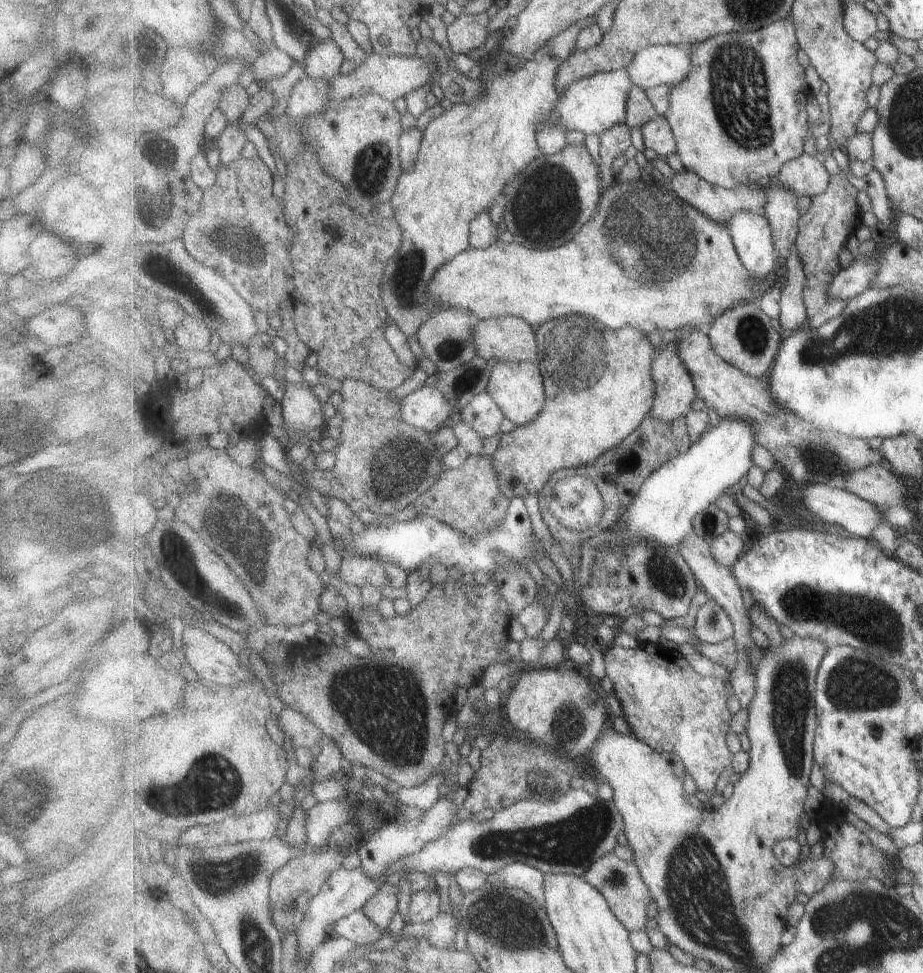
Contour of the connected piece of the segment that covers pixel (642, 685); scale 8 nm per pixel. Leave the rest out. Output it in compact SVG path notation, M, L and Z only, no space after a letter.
M641 643L634 649L626 649L612 644L603 656L606 675L611 680L617 699L622 707L623 717L627 720L631 734L653 747L653 750L675 753L681 757L686 772L697 784L698 790L708 798L715 792L719 776L733 762L731 748L727 748L725 736L729 734L731 718L727 706L727 684L719 677L702 675L688 661L679 649L663 648L661 644Z

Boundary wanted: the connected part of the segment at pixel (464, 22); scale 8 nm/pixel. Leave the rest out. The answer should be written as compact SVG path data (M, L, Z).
M483 14L459 15L448 27L448 44L453 54L469 54L487 42L492 18Z

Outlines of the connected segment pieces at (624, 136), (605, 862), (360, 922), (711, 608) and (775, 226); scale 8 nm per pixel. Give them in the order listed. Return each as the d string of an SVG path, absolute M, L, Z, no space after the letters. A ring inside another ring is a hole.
M619 123L599 135L600 163L602 170L602 188L607 191L618 180L617 174L611 174L613 162L631 148L631 127L627 123Z
M614 853L606 854L604 857L596 860L585 872L583 878L597 887L597 890L604 894L612 907L613 914L630 930L640 931L648 926L650 919L647 917L647 906L651 901L648 884L644 881L637 863L633 861L625 862L615 856Z
M362 910L348 914L334 923L330 936L345 937L357 946L374 946L387 932L373 922Z
M713 598L700 606L694 622L696 635L704 643L718 643L734 636L734 624L727 611Z
M777 182L767 188L770 200L766 205L766 218L772 227L778 265L785 265L796 247L800 236L800 219L802 218L797 206L799 196L791 190L786 190Z

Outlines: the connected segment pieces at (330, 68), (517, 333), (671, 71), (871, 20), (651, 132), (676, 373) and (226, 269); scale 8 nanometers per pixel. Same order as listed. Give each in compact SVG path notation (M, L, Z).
M332 36L313 45L301 63L305 74L311 78L331 80L339 75L339 68L345 60L341 47Z
M516 317L480 321L473 328L476 354L489 362L537 362L536 328Z
M649 45L626 66L634 85L651 89L683 82L692 72L693 45Z
M844 3L844 25L849 36L865 42L877 34L877 18L873 12L869 12L863 3Z
M659 115L642 128L647 148L654 150L658 156L669 158L677 153L676 136L667 117Z
M675 341L656 354L652 375L656 380L656 402L649 415L665 423L686 415L698 397L693 376L681 359Z
M239 157L237 160L217 169L217 182L204 189L204 200L201 214L189 222L189 234L185 240L189 242L189 250L193 250L193 258L201 264L221 270L229 282L237 282L237 290L250 306L270 316L277 314L282 302L291 298L296 288L294 282L294 262L292 261L292 246L296 240L296 232L289 226L286 216L279 204L280 198L275 198L275 184L269 166L260 157L252 159Z

